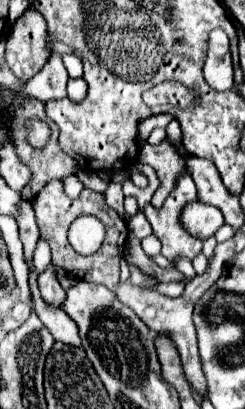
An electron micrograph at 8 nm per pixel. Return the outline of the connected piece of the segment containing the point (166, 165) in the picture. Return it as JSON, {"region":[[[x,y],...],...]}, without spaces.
{"region":[[[164,140],[158,146],[142,142],[138,148],[138,162],[152,166],[160,178],[160,188],[152,196],[152,206],[160,208],[168,192],[174,188],[176,176],[180,176],[180,168],[186,168],[184,158],[176,152],[176,148],[168,140]]]}

